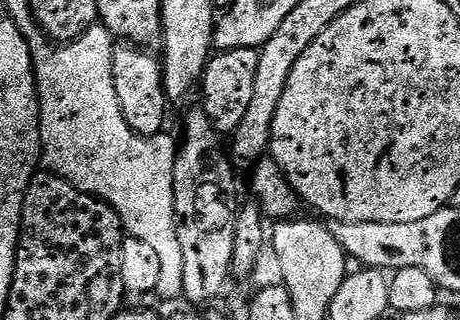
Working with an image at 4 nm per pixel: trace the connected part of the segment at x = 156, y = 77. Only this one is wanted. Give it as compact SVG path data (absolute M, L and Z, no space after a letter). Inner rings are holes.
M118 41L113 47L111 60L111 76L115 76L115 92L119 96L123 116L135 133L142 134L145 138L153 138L162 133L166 129L165 117L171 113L169 97L165 94L163 62L155 55L157 54L131 42Z

